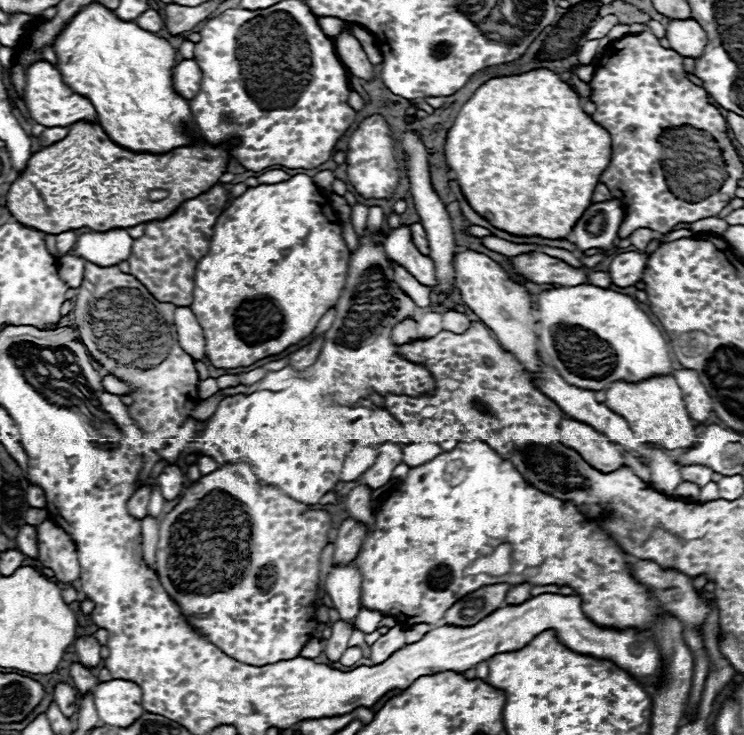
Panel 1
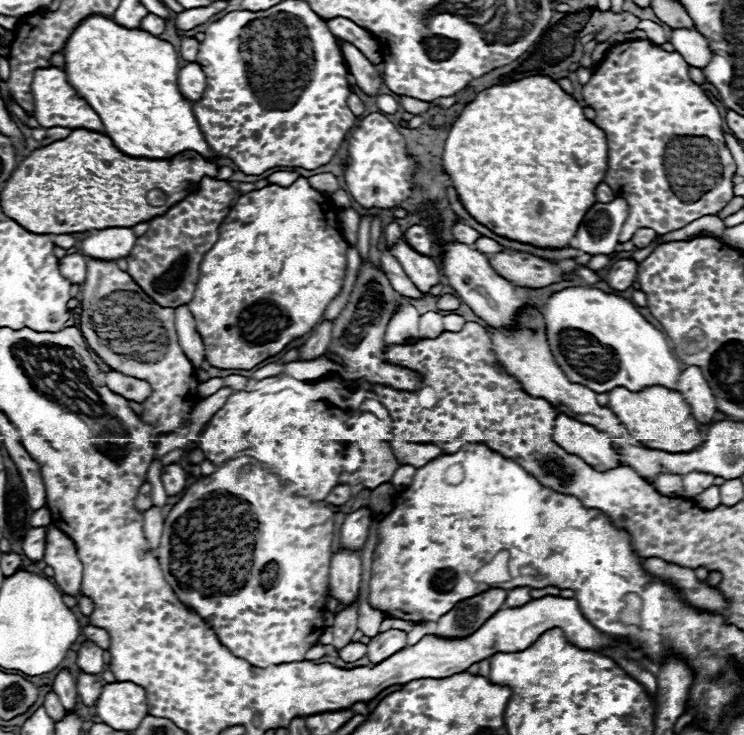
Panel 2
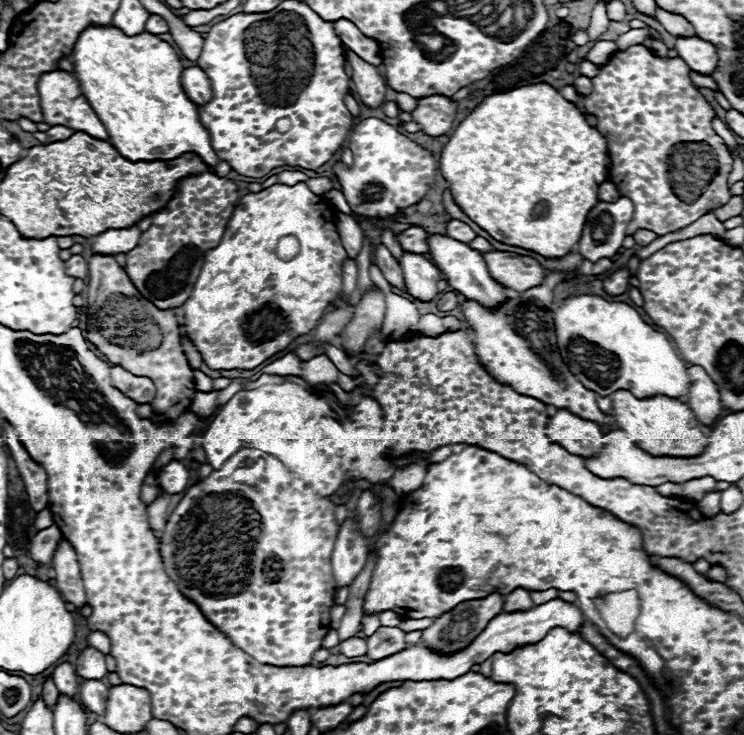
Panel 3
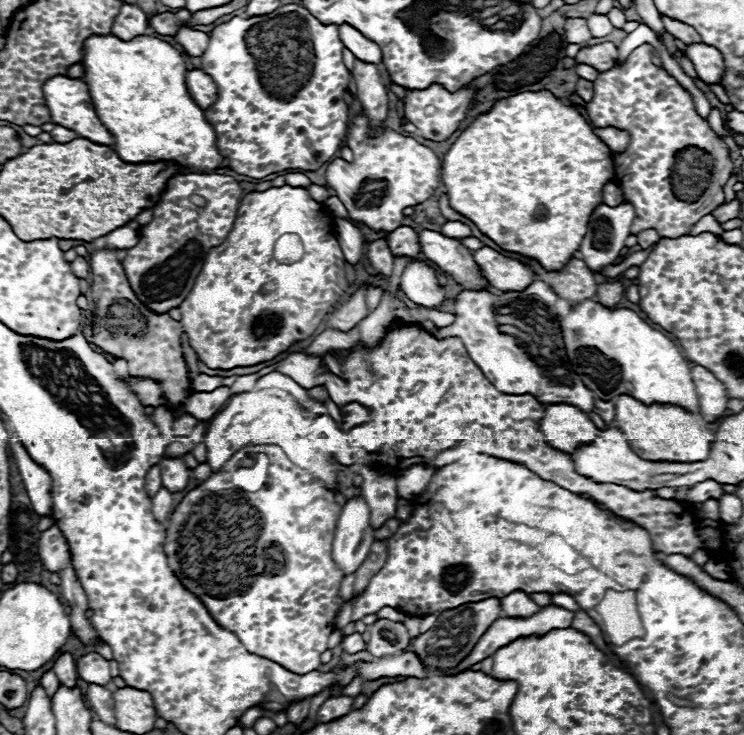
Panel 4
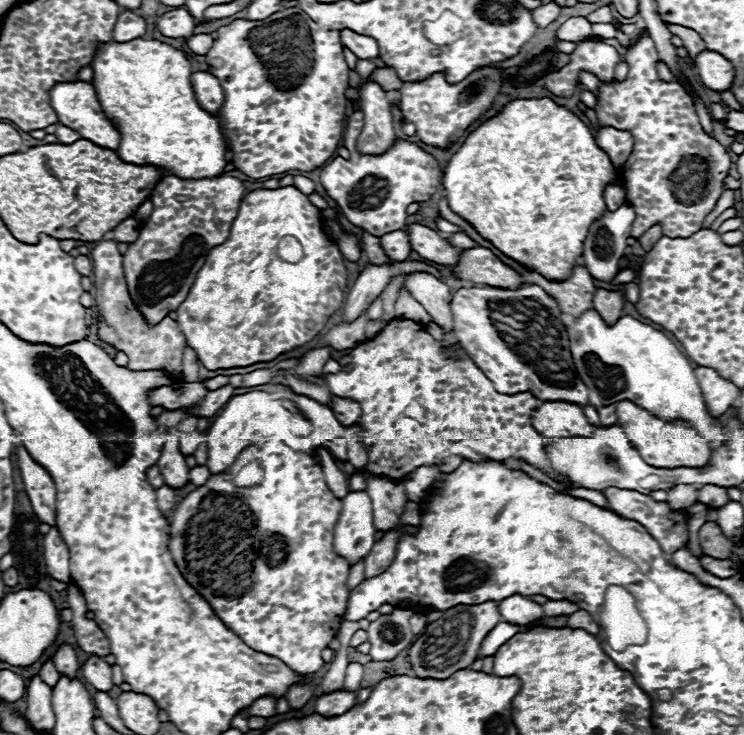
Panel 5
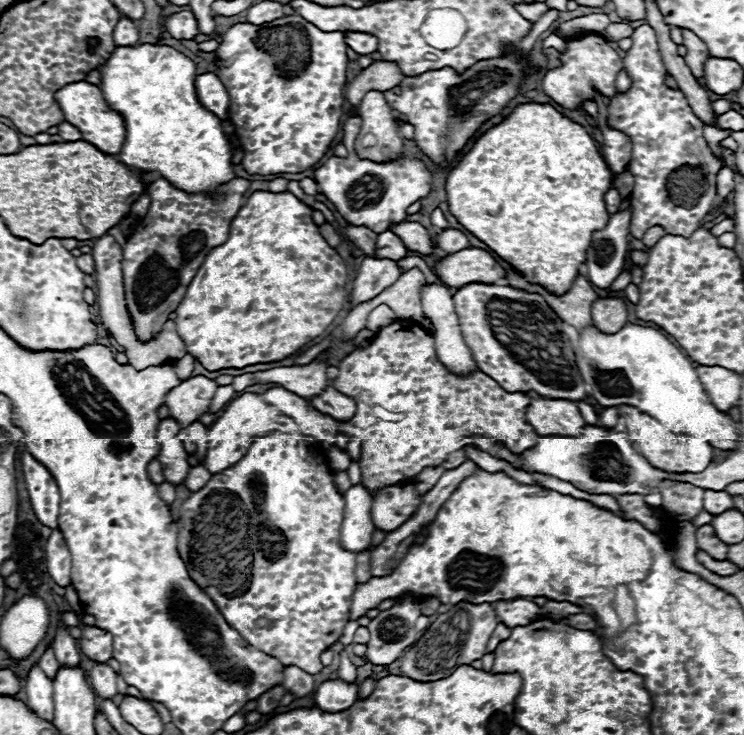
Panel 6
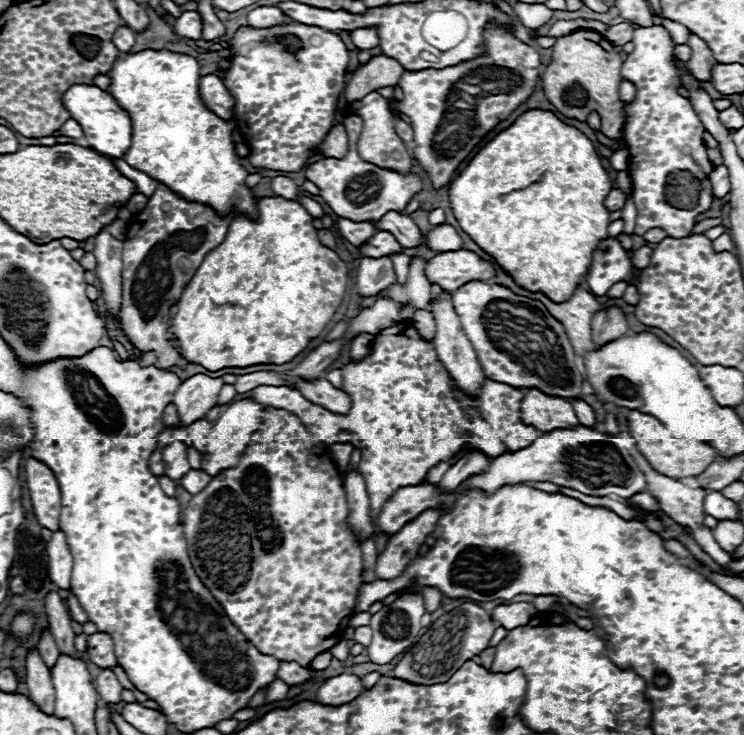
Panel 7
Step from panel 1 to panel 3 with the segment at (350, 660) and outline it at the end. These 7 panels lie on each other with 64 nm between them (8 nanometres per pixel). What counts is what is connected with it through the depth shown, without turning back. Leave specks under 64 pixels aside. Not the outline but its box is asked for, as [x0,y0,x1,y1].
[338,636,366,656]

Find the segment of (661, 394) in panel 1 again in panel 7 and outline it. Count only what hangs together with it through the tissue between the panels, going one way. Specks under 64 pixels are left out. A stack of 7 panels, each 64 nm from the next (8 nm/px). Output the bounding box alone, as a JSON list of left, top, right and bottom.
[620,408,716,480]

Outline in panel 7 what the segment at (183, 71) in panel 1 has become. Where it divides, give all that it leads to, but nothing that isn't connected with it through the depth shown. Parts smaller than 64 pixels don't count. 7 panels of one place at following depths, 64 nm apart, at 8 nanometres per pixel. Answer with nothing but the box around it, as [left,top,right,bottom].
[200,74,234,118]

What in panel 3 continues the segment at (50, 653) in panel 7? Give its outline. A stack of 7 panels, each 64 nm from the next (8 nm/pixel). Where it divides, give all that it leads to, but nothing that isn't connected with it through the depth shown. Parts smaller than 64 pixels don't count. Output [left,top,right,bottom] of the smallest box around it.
[42,676,58,710]

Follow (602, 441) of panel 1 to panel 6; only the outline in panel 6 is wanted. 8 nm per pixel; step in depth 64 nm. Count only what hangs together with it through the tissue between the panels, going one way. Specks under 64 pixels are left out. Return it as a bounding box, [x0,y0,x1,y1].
[526,396,586,436]

